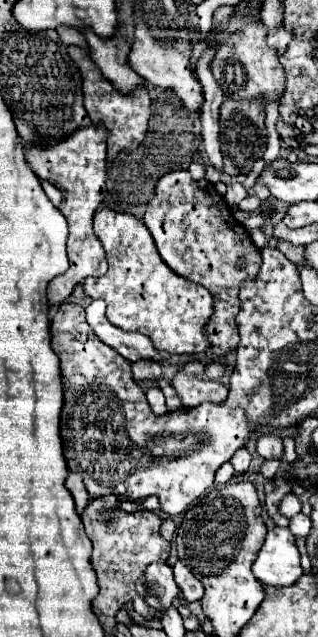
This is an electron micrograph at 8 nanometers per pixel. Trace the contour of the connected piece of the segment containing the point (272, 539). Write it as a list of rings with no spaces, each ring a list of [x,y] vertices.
[[[276,526],[268,532],[252,572],[264,586],[292,586],[302,576],[300,552],[288,528]]]

